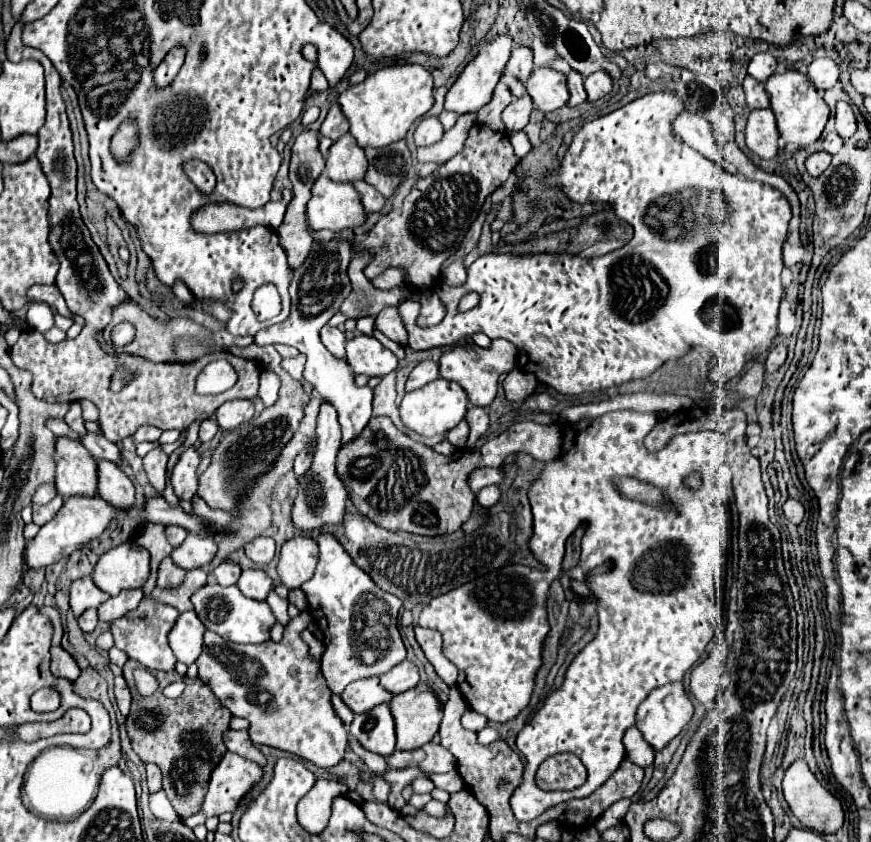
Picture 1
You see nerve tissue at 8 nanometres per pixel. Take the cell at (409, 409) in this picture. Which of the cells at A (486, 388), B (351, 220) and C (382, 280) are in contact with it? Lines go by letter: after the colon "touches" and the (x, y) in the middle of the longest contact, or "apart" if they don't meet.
A: touches (459, 385)
B: apart
C: apart

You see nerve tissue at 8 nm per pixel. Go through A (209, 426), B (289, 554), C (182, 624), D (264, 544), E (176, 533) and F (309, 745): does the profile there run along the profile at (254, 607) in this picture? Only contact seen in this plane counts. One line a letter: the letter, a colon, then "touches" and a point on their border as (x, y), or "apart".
A: apart
B: apart
C: touches (199, 619)
D: apart
E: apart
F: touches (235, 642)

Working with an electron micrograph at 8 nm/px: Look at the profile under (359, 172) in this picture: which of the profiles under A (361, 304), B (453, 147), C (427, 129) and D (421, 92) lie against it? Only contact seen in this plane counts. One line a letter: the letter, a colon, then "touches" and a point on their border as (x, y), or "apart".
A: apart
B: apart
C: apart
D: touches (356, 140)

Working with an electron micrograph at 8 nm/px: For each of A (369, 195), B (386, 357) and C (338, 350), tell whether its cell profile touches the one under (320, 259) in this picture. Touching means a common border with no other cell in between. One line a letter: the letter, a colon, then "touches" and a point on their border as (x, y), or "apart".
A: apart
B: touches (349, 365)
C: touches (325, 346)

